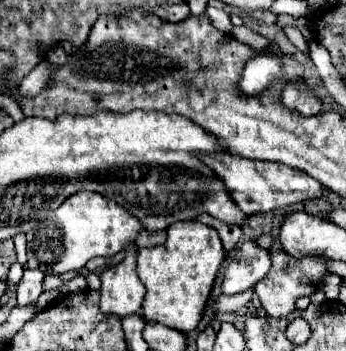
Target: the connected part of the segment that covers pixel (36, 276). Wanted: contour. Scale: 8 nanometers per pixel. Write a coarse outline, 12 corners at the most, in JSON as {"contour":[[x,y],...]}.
{"contour":[[25,270],[17,288],[17,306],[43,292],[43,270]]}

